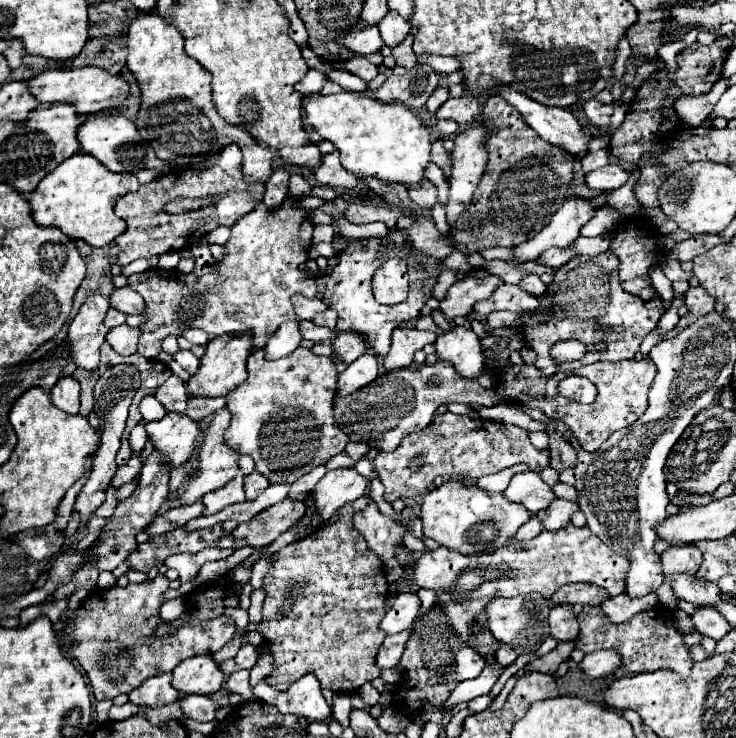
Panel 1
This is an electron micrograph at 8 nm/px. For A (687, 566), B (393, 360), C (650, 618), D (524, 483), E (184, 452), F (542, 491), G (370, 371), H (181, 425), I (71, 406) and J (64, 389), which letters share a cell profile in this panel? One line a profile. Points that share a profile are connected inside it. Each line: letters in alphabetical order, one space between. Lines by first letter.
A
B
C
D F
E H
G
I J

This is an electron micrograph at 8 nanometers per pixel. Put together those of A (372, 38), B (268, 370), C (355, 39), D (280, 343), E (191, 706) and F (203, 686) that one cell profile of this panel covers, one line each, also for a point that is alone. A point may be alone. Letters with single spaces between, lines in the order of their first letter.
A C
B
D
E
F

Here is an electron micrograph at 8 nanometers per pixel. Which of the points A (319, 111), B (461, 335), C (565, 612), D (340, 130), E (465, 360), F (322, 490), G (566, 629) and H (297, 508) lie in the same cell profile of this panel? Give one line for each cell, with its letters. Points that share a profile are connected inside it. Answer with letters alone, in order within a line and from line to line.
A D
B E
C G
F
H

